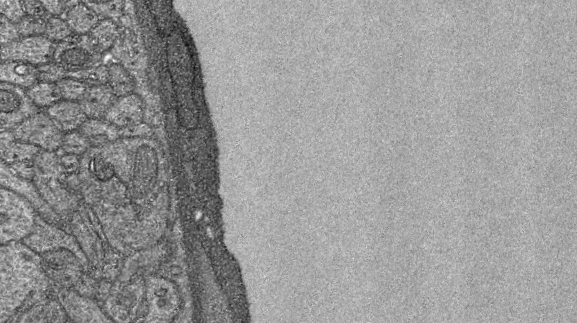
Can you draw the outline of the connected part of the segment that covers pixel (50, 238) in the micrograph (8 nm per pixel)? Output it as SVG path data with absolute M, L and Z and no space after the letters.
M36 215L33 232L22 242L39 255L50 251L69 251L81 263L83 272L89 272L84 252L66 227L54 226L46 222L41 216Z

